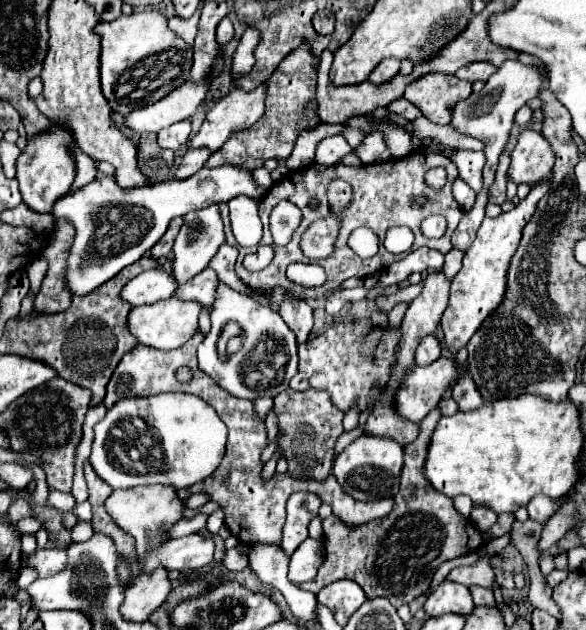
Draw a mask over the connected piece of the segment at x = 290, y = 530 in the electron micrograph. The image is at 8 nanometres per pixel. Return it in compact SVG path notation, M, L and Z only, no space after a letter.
M295 492L287 502L287 522L283 528L281 548L287 556L291 556L297 546L309 536L307 526L311 518L317 516L321 500L311 492Z

